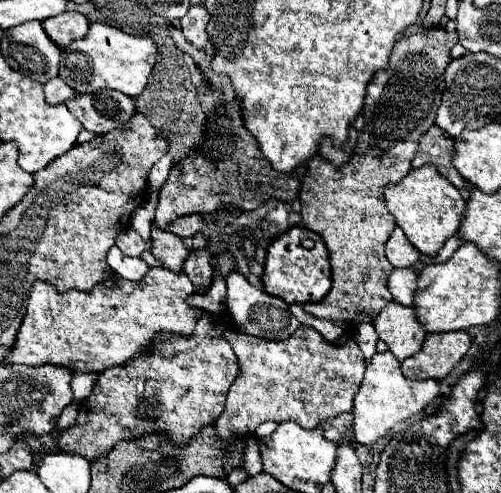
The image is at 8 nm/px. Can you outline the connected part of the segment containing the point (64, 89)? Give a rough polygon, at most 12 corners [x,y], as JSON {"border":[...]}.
{"border":[[61,77],[43,85],[49,105],[65,103],[75,97]]}

